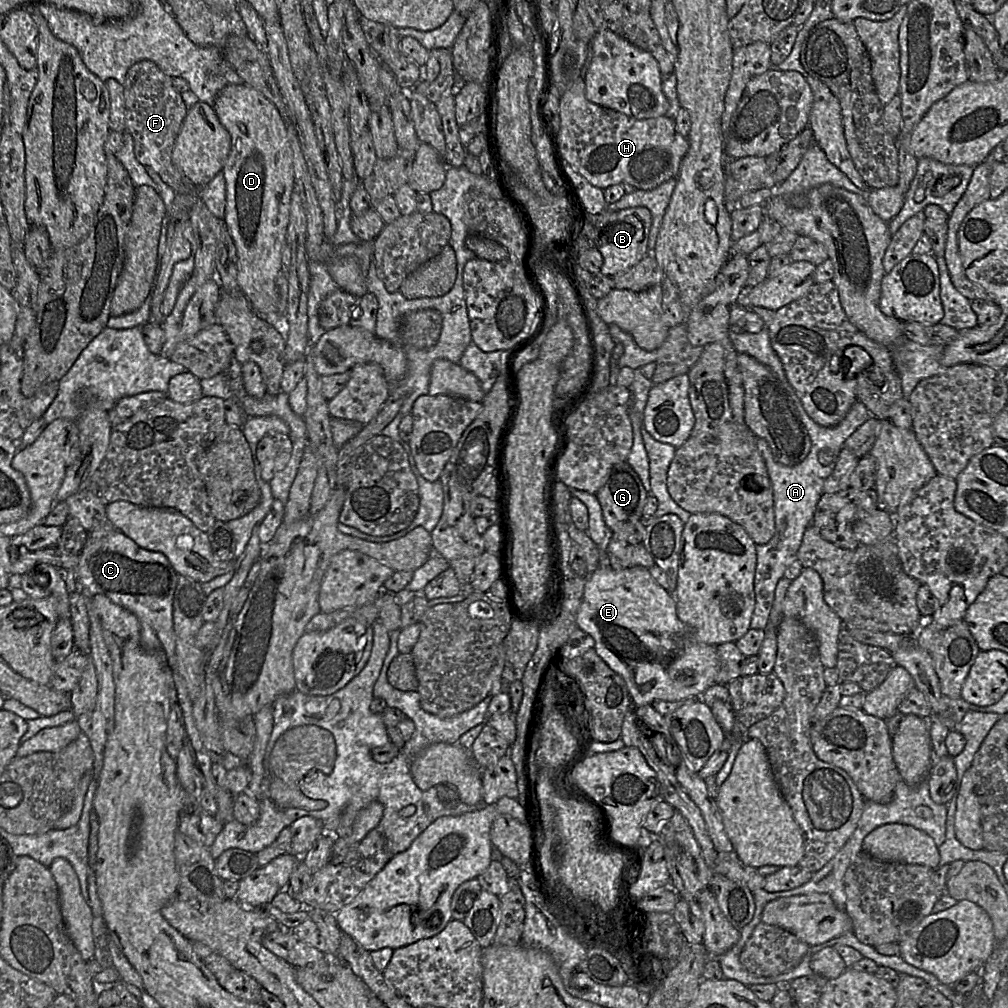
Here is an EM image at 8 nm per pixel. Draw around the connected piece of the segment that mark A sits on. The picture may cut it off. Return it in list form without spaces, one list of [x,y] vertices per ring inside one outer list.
[[[756,437],[756,446],[765,463],[773,488],[775,533],[766,544],[756,545],[757,563],[754,578],[755,607],[751,628],[764,630],[775,598],[775,589],[787,567],[794,561],[806,529],[811,525],[817,503],[823,492],[825,480],[832,473],[834,462],[826,457],[826,448],[813,448],[808,457],[798,465],[786,466],[778,462],[767,442]]]

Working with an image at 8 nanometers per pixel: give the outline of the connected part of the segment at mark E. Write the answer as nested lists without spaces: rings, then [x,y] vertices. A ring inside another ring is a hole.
[[[606,562],[597,567],[589,576],[576,616],[577,627],[590,634],[595,640],[594,649],[605,663],[618,675],[620,675],[632,697],[635,706],[651,705],[655,700],[675,701],[686,698],[697,698],[710,686],[716,683],[716,677],[720,669],[720,659],[714,645],[697,641],[689,627],[678,618],[676,611],[676,600],[669,591],[660,586],[651,576],[649,569],[643,566],[634,566],[624,569],[614,569]]]

